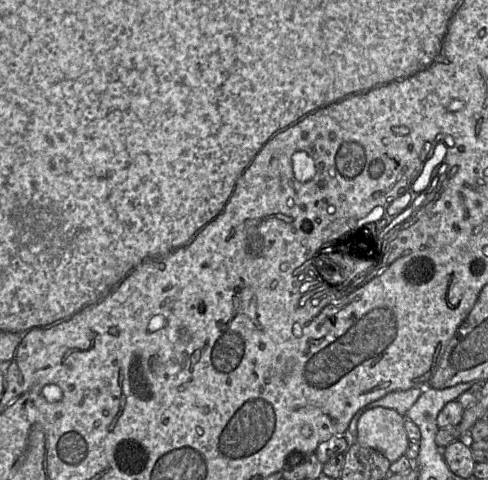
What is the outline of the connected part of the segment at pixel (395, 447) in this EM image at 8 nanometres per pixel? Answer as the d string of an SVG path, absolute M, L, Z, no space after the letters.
M371 409L358 421L356 443L380 452L393 463L405 455L410 442L404 424L405 417L395 410Z

